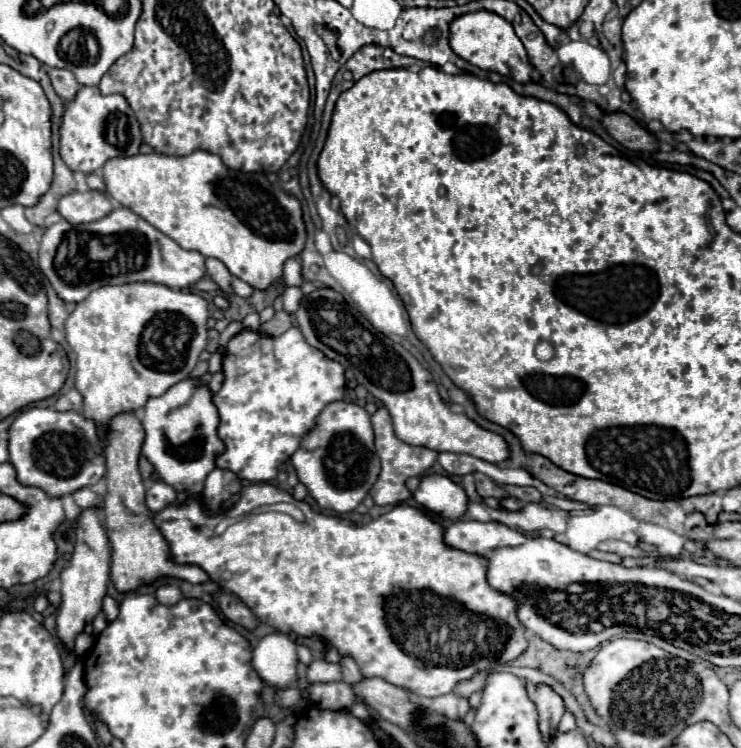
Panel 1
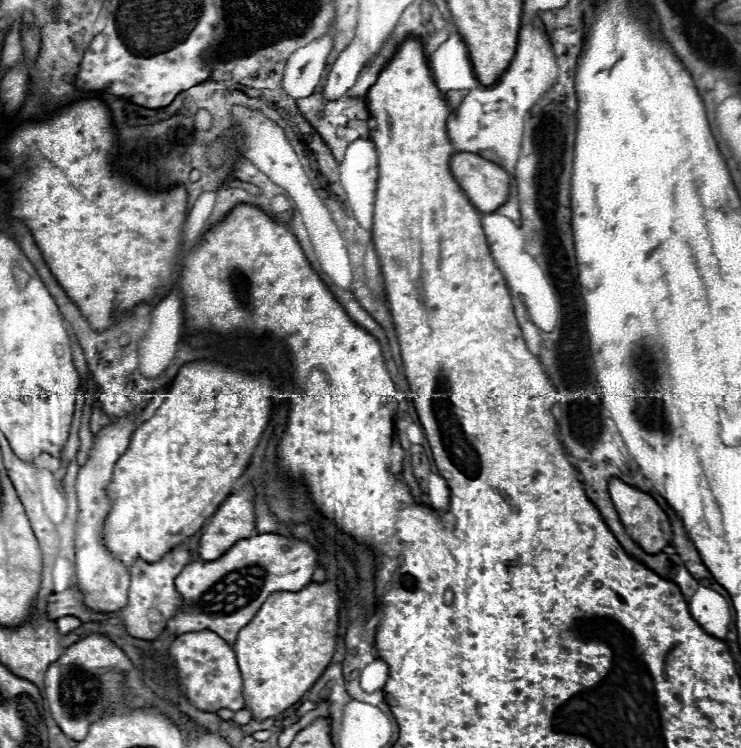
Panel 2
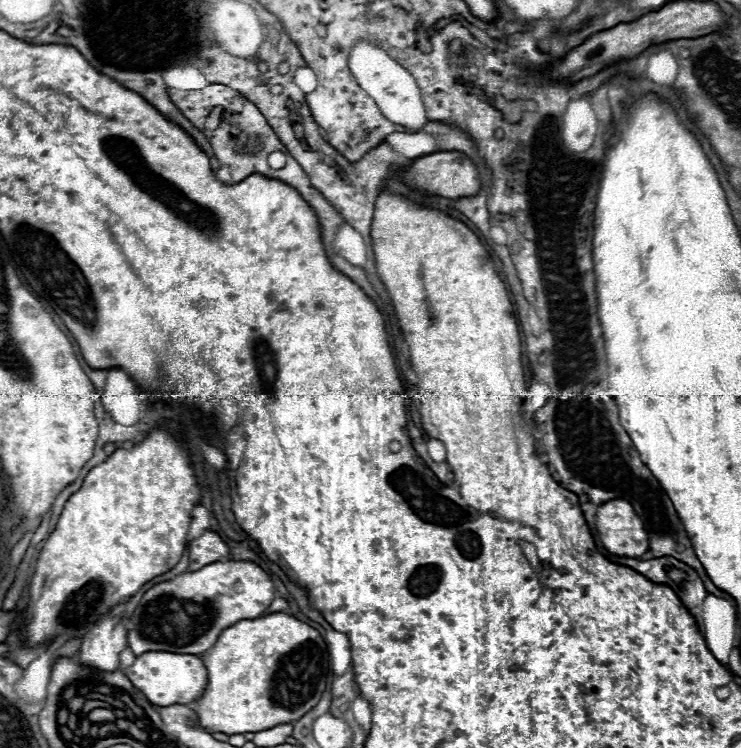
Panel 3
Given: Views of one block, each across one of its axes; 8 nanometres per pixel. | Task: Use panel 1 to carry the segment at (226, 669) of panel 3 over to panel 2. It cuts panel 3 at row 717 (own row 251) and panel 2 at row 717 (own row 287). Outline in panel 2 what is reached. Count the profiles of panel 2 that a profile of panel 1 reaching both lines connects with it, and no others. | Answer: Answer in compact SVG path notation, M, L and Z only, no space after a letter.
M330 582L308 584L300 592L274 592L238 632L232 648L242 674L244 708L254 720L266 720L292 708L328 668L336 646L340 602Z

